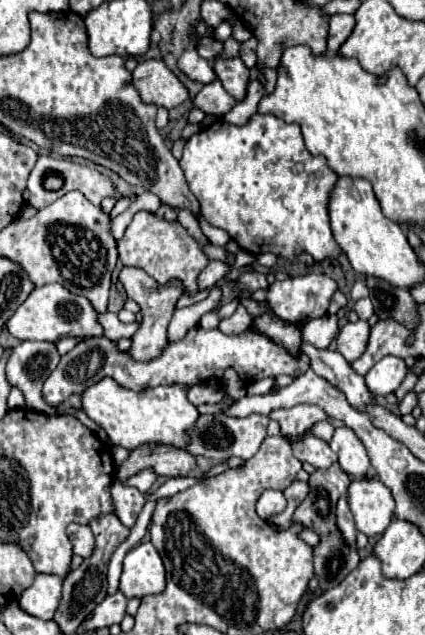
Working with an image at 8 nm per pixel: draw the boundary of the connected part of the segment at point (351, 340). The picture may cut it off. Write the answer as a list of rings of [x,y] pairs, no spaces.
[[[367,321],[345,323],[341,327],[341,331],[337,333],[337,337],[335,337],[335,347],[351,363],[365,351],[367,339],[369,339],[369,325],[367,325]]]

